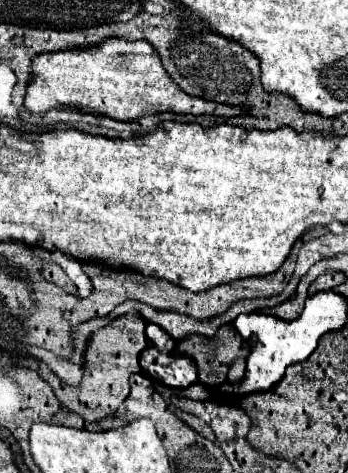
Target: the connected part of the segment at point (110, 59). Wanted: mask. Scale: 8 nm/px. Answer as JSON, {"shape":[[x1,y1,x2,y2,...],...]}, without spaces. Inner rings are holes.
{"shape":[[106,38,100,44,92,44,86,48,70,48,70,50,60,50,60,52,46,52,38,54,32,58,32,76,26,86,26,96,24,96,24,108,32,114,46,114,50,110,78,110,78,112,94,112,102,116,110,116,114,120,124,120,124,122,134,122,142,116,150,114,164,114,164,112,174,112,174,114,216,114,224,118,232,116,242,116,248,114,250,110,246,106,228,106,228,104,218,104,210,102,198,96,186,94,166,72,162,66,158,52,154,46,150,46,146,40,124,40,124,38]]}

